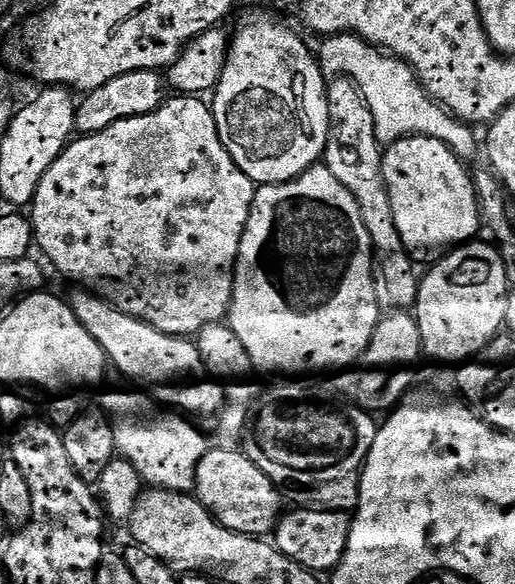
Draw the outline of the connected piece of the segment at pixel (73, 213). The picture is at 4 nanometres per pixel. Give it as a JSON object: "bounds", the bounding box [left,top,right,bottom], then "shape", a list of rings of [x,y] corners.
{"bounds":[29,96,256,336],"shape":[[[171,96],[153,112],[145,116],[133,116],[125,120],[117,120],[117,124],[109,124],[96,134],[84,134],[76,137],[67,149],[59,155],[51,165],[49,172],[41,176],[41,184],[35,193],[35,199],[29,204],[31,227],[35,230],[35,246],[43,249],[43,254],[63,274],[76,278],[91,293],[99,295],[121,312],[134,318],[141,318],[153,328],[166,334],[180,336],[198,335],[201,328],[214,322],[223,322],[231,309],[231,297],[235,287],[235,265],[239,255],[241,236],[245,232],[245,224],[249,220],[251,205],[255,199],[256,183],[229,156],[229,152],[221,144],[221,136],[217,132],[215,111],[207,106],[199,96]]]}

